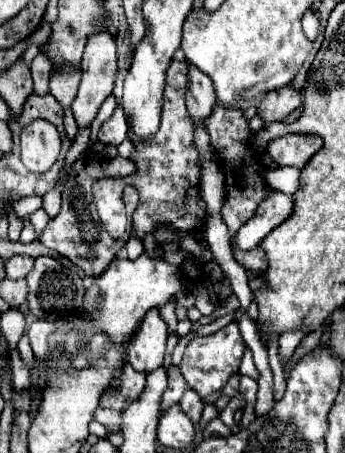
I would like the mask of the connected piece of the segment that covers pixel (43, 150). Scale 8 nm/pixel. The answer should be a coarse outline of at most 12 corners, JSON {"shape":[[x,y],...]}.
{"shape":[[35,119],[21,131],[21,161],[45,173],[61,151],[53,123]]}

